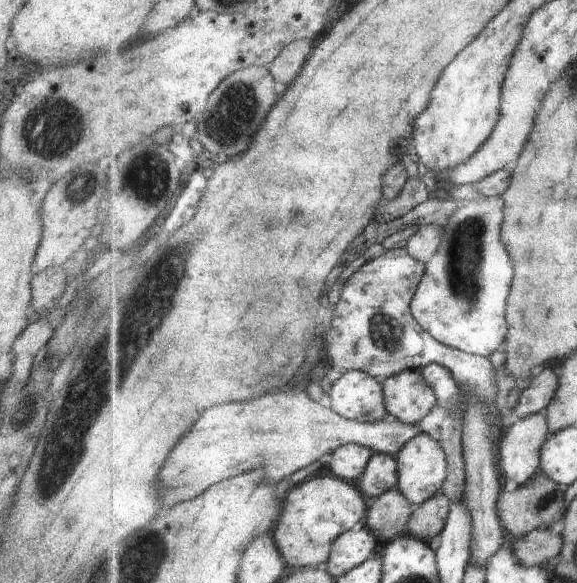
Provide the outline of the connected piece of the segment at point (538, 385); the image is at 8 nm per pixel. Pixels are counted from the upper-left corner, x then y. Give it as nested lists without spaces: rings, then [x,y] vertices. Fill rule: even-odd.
[[[542,368],[519,396],[515,408],[518,417],[524,419],[534,414],[546,413],[547,408],[558,396],[560,383],[561,376],[558,376],[558,370]]]

